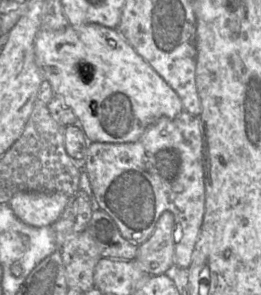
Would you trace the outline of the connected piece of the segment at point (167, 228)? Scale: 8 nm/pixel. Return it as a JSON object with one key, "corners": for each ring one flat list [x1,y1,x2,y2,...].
{"corners":[[165,211,159,217,152,235,138,245,136,260,146,274,164,274,174,264,174,229,174,216]]}

